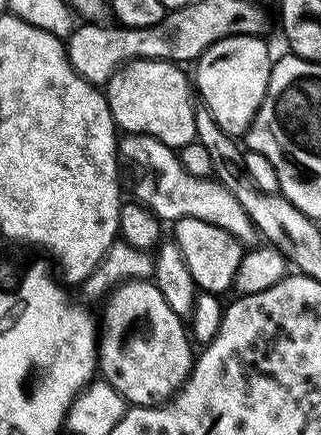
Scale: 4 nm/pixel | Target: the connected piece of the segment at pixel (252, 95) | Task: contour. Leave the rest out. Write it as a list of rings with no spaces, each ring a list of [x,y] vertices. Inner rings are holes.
[[[254,34],[230,36],[206,48],[204,55],[194,63],[194,90],[203,109],[208,110],[222,132],[235,140],[247,135],[262,100],[268,94],[274,54],[268,51],[264,40]]]

